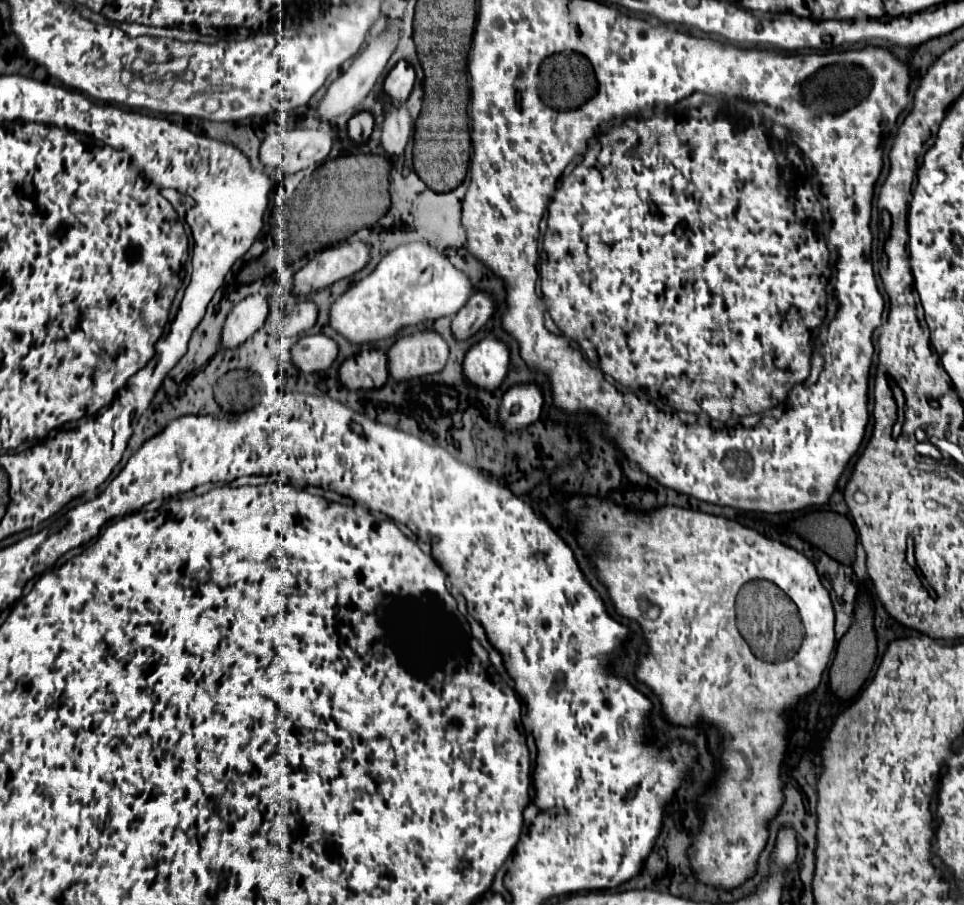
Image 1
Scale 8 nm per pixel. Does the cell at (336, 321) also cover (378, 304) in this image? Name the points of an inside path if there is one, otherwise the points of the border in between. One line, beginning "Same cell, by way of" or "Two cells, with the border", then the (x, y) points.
Same cell, by way of (367, 299)

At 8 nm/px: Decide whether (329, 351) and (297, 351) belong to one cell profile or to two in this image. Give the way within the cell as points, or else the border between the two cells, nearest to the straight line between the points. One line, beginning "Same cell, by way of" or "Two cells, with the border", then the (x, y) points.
Same cell, by way of (313, 357)

